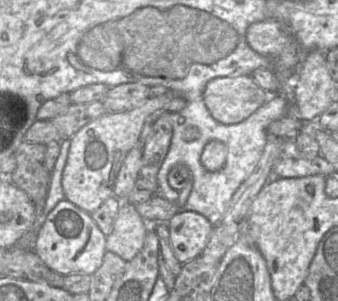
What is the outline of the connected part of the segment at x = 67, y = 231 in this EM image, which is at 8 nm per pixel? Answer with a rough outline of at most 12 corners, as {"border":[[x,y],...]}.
{"border":[[63,199],[48,213],[34,252],[63,276],[92,276],[106,235]]}

